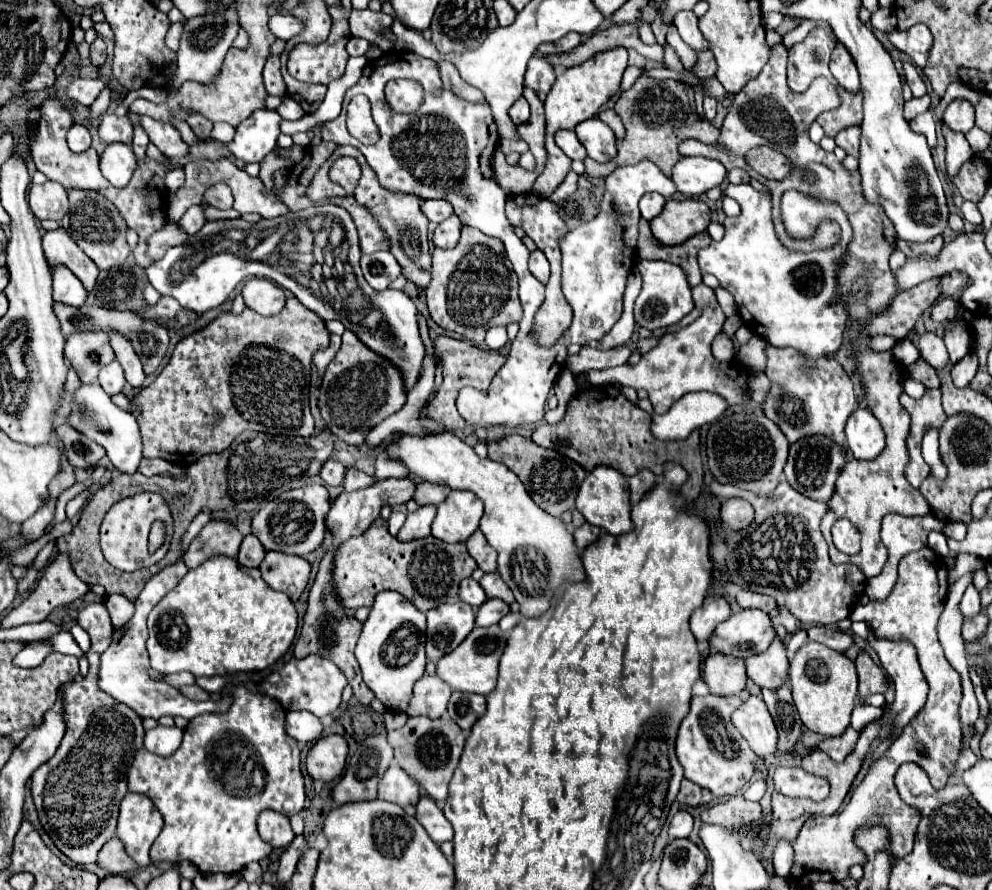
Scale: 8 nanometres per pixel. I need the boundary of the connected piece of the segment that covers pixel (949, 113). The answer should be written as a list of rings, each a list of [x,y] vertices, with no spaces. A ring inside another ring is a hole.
[[[955,98],[955,100],[947,106],[943,118],[945,118],[945,124],[947,124],[951,130],[965,134],[965,132],[969,132],[969,130],[975,126],[975,108],[973,108],[973,104],[971,104],[969,100]]]

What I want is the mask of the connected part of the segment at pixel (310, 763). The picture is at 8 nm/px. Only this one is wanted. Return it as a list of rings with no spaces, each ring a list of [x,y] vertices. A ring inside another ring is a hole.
[[[331,734],[331,736],[319,738],[317,744],[307,754],[307,760],[305,760],[307,774],[323,782],[335,780],[345,768],[347,750],[349,748],[343,736]]]

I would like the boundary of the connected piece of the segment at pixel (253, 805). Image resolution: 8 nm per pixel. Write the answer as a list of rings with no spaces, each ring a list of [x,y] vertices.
[[[243,684],[233,688],[233,704],[231,704],[229,712],[225,712],[225,714],[201,714],[201,716],[189,720],[187,728],[183,732],[183,742],[173,756],[163,758],[163,756],[151,754],[145,748],[141,748],[137,752],[137,756],[133,758],[133,764],[127,772],[127,786],[129,786],[129,792],[141,792],[141,794],[149,796],[153,800],[153,804],[157,806],[157,810],[163,814],[163,820],[165,820],[165,826],[163,826],[161,834],[157,836],[157,840],[151,846],[151,860],[153,862],[183,862],[183,860],[189,860],[191,864],[195,864],[201,870],[201,874],[209,874],[209,872],[211,874],[217,874],[217,872],[235,874],[245,864],[259,862],[259,860],[267,858],[271,854],[271,846],[261,840],[261,836],[257,832],[257,826],[255,826],[255,820],[257,820],[259,812],[263,808],[271,808],[271,810],[277,810],[285,816],[293,816],[293,814],[299,814],[305,806],[305,784],[303,784],[303,774],[299,770],[299,748],[297,748],[297,742],[285,732],[285,708],[271,696],[249,692]]]

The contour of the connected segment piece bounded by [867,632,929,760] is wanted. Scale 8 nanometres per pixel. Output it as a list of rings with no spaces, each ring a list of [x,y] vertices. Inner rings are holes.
[[[869,632],[867,636],[867,642],[869,646],[877,652],[879,660],[881,660],[881,666],[885,668],[885,672],[891,676],[893,684],[895,684],[895,690],[897,690],[897,696],[895,696],[895,702],[891,706],[885,706],[885,712],[889,712],[893,716],[893,736],[887,740],[887,742],[881,742],[881,746],[873,752],[873,760],[877,760],[887,748],[889,744],[897,738],[897,734],[901,732],[903,726],[907,726],[911,722],[911,718],[923,708],[925,700],[927,700],[927,690],[929,686],[925,684],[925,676],[919,668],[919,662],[917,662],[917,652],[911,644],[907,644],[907,640],[881,640],[875,636],[875,632]]]

